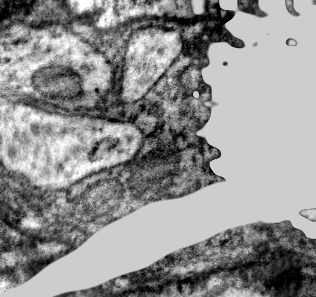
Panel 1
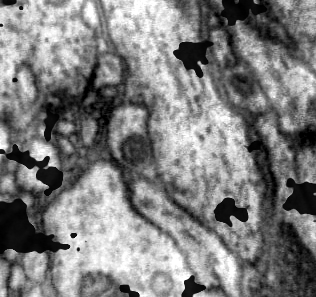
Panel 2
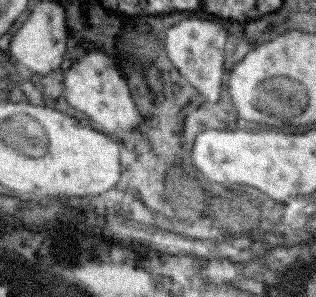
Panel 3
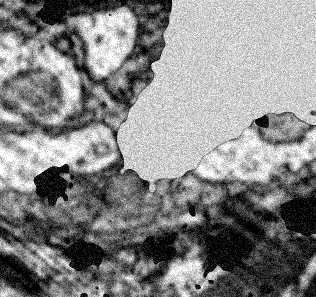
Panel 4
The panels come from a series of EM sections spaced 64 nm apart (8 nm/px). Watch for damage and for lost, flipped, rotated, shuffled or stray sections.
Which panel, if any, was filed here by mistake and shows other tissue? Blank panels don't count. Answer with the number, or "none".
2

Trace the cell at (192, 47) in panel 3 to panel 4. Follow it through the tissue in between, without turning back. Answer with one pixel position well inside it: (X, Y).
(109, 36)

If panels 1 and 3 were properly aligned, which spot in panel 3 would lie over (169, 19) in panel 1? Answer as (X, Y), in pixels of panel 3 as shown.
(183, 17)

